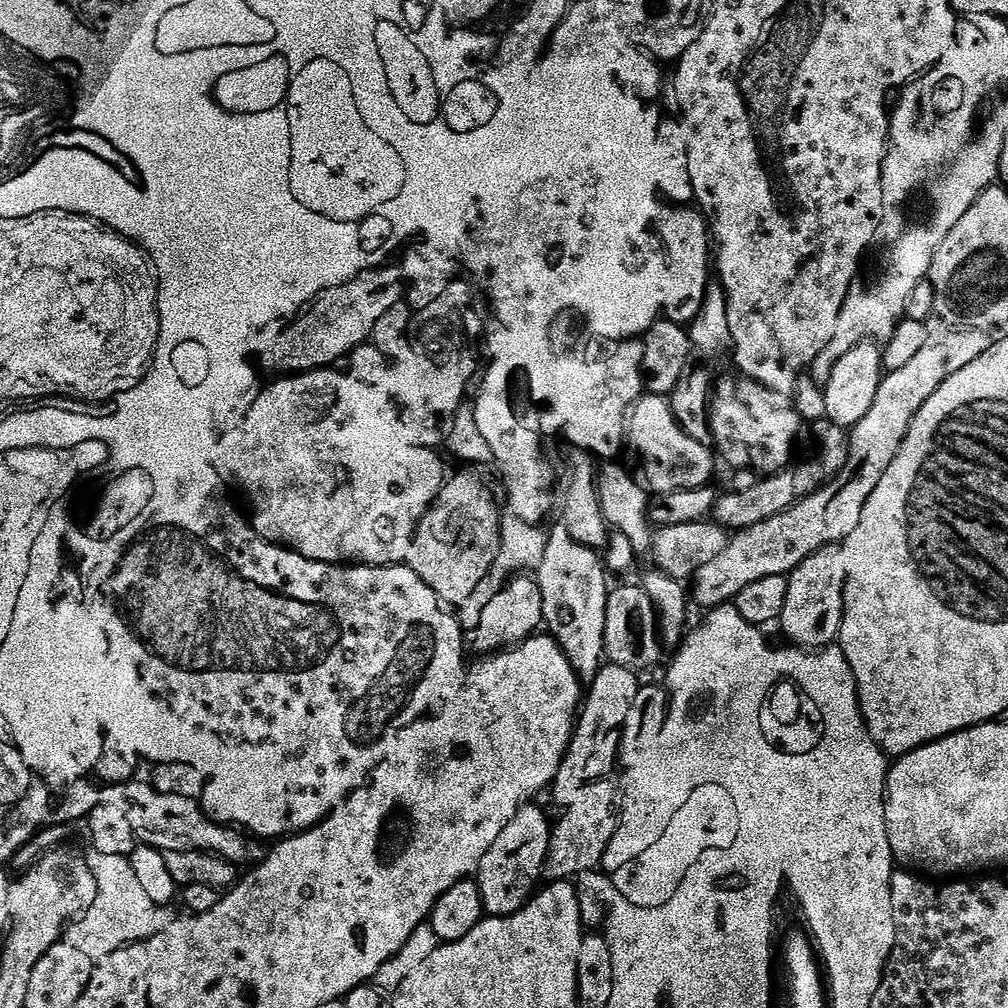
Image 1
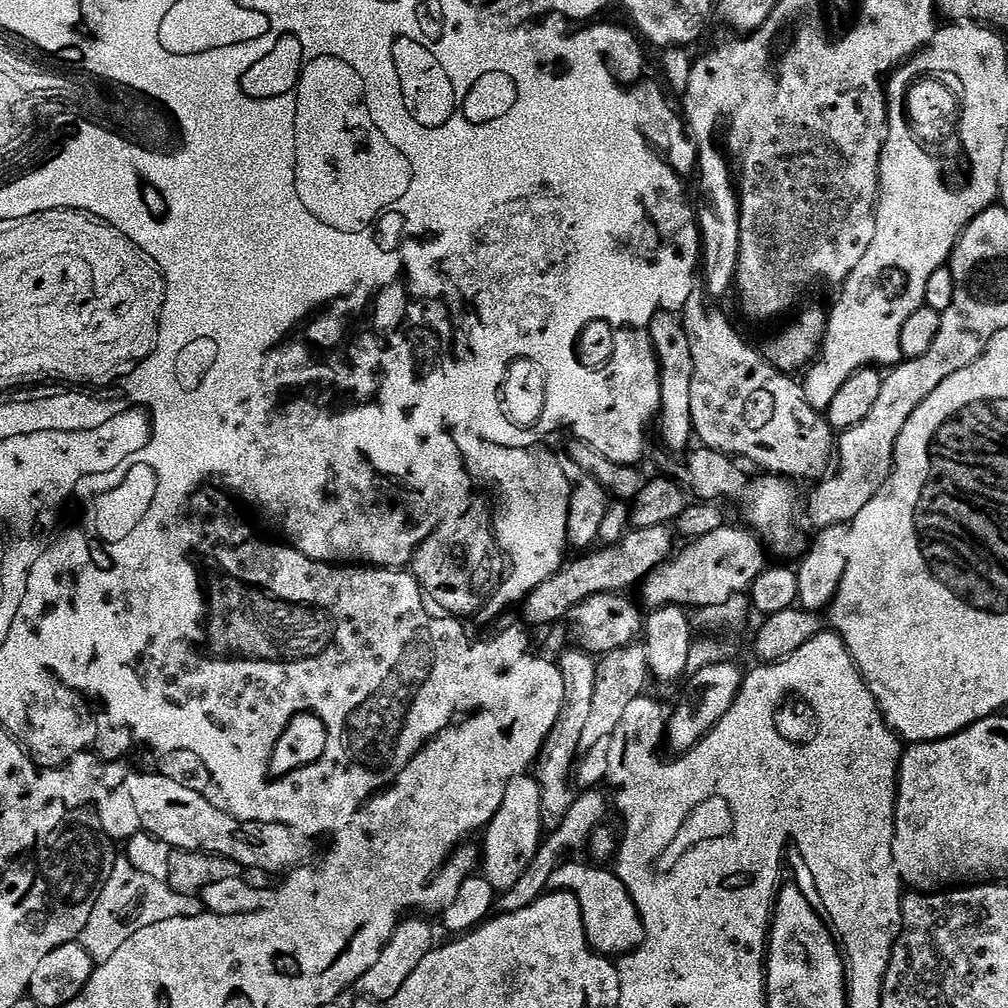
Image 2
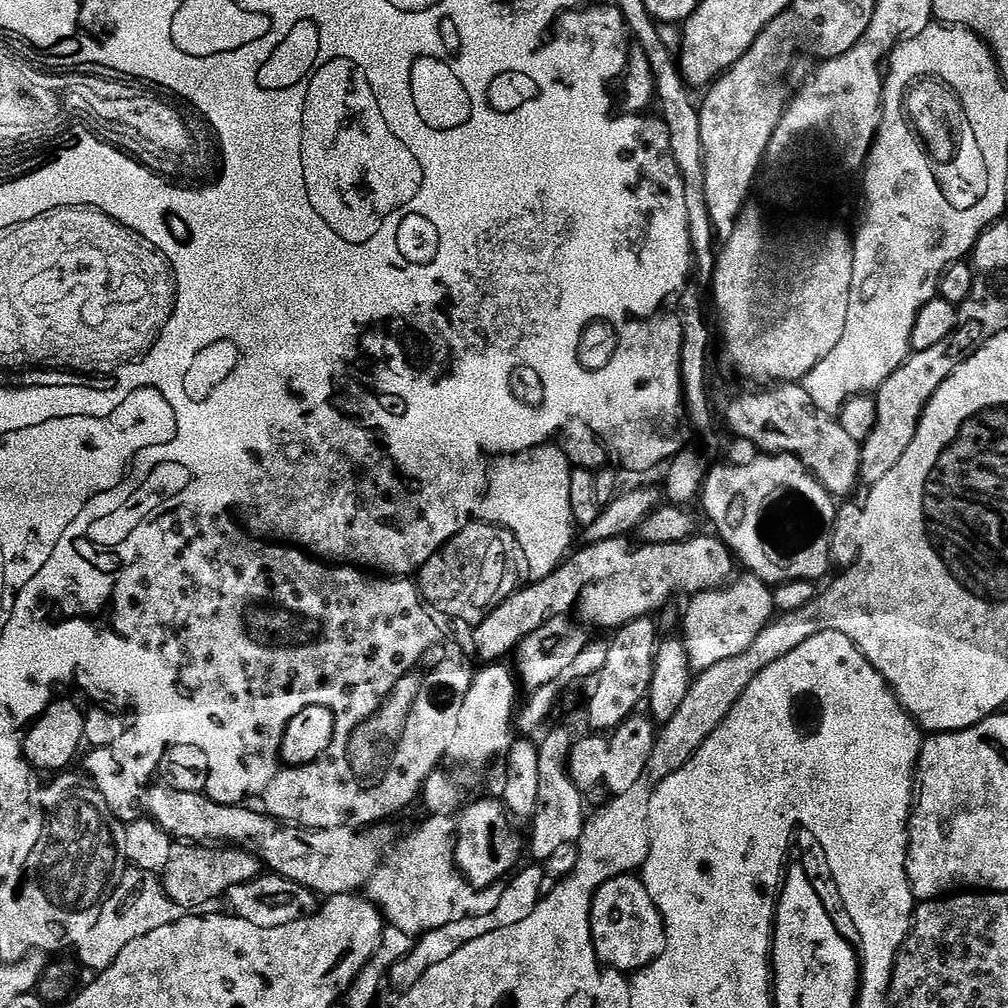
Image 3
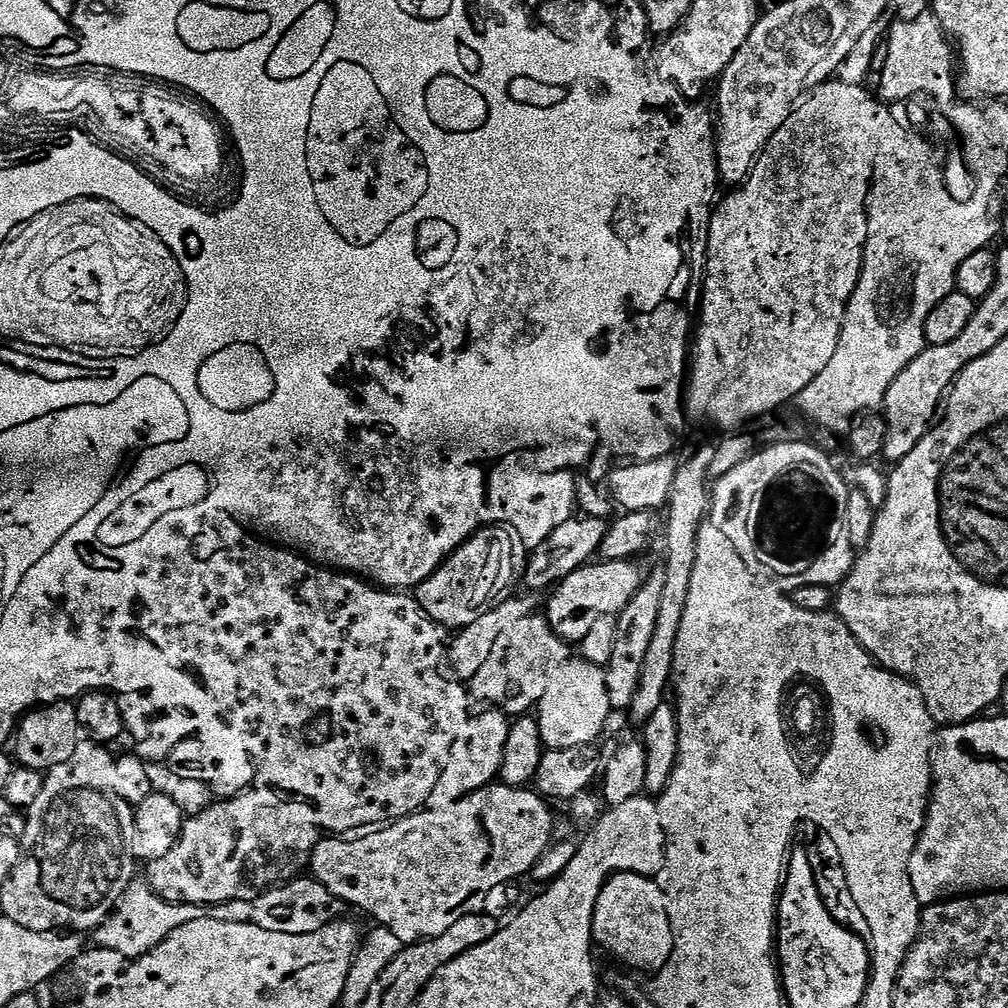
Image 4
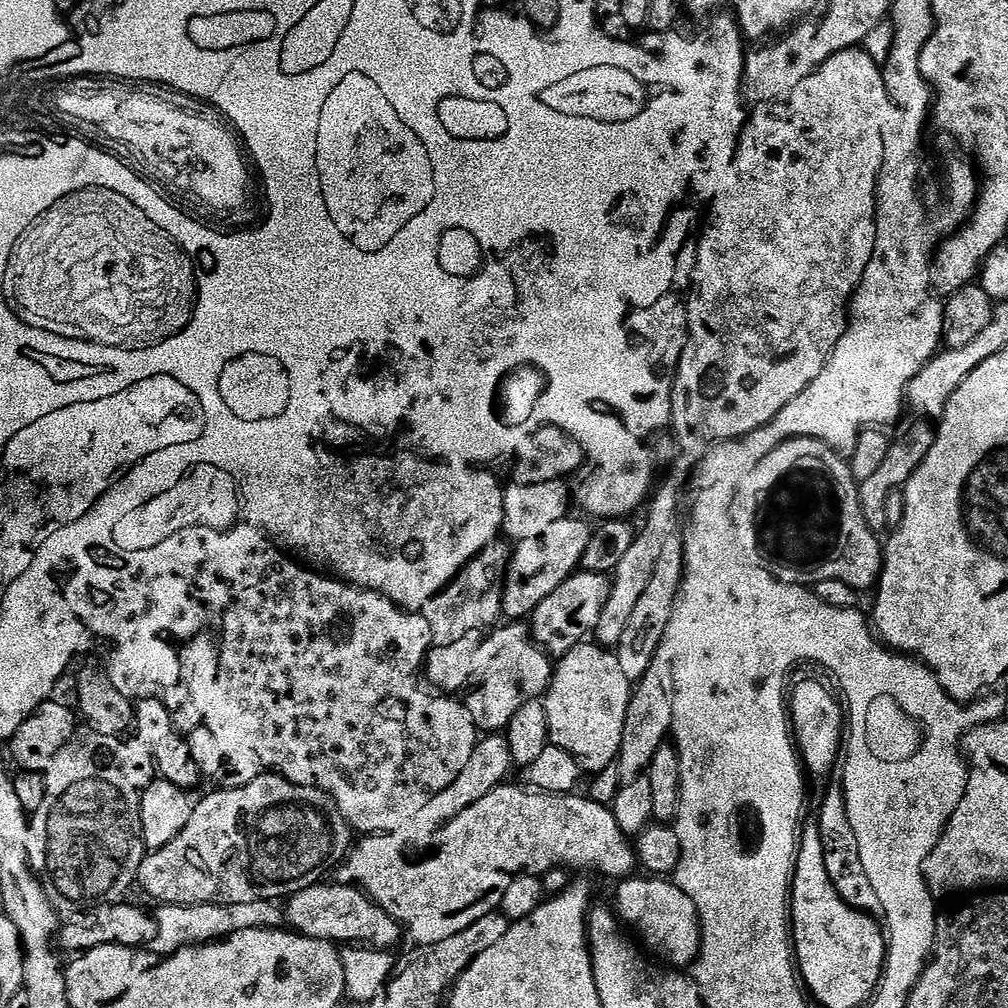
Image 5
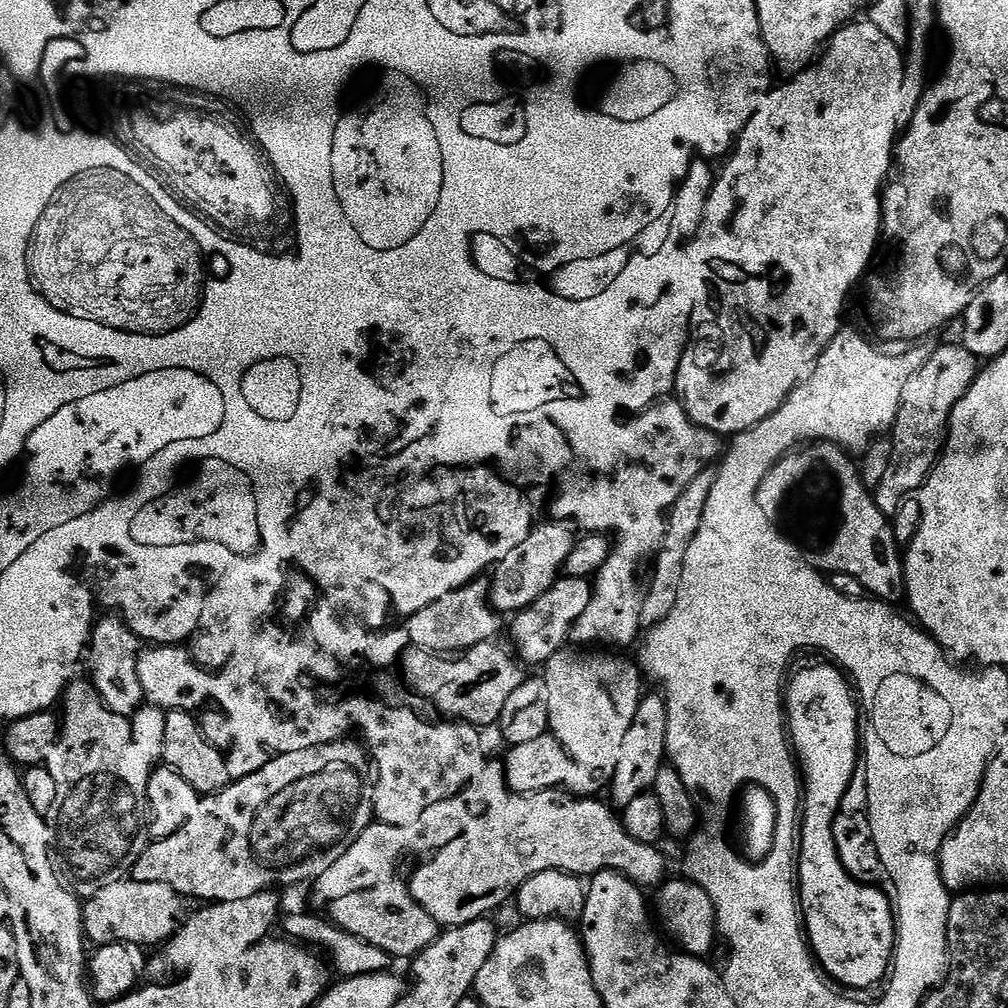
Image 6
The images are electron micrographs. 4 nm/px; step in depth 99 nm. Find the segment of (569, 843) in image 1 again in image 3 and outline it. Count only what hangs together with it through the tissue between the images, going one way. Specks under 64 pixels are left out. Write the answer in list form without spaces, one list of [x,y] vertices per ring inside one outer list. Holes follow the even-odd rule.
[[[540,866],[529,867],[521,867],[507,881],[502,898],[499,899],[499,905],[490,914],[481,916],[464,914],[459,920],[446,922],[446,926],[438,926],[438,930],[425,932],[415,941],[410,954],[402,962],[394,965],[388,979],[389,983],[393,984],[398,992],[408,991],[417,984],[422,974],[426,974],[426,970],[430,970],[430,966],[438,966],[438,962],[450,958],[450,954],[454,954],[454,950],[462,950],[462,946],[466,946],[466,942],[474,942],[474,938],[482,938],[482,934],[490,934],[494,930],[502,930],[502,926],[514,926],[516,923],[522,922],[522,918],[530,918],[534,906],[540,900],[539,891],[546,872]]]

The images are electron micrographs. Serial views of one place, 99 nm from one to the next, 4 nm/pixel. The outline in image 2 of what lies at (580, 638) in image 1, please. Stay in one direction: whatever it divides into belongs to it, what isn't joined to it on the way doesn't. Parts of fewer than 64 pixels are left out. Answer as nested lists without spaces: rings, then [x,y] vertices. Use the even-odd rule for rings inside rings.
[[[580,648],[565,649],[558,658],[557,664],[562,670],[566,698],[562,704],[562,711],[554,722],[554,727],[547,735],[546,742],[539,752],[539,758],[534,765],[534,775],[539,782],[539,796],[542,798],[542,824],[545,831],[551,832],[559,828],[566,818],[566,813],[575,800],[572,792],[574,767],[580,754],[580,740],[583,729],[589,718],[591,703],[596,688],[597,661],[587,651]]]

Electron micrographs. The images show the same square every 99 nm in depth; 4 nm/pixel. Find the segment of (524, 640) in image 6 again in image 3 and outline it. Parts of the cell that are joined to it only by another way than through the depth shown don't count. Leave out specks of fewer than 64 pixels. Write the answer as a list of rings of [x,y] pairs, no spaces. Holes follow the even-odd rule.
[[[697,534],[681,544],[645,544],[637,549],[629,555],[628,565],[621,572],[602,578],[582,590],[578,601],[579,619],[585,625],[593,629],[617,630],[636,619],[659,613],[675,592],[714,592],[733,579],[733,554],[715,534]]]

